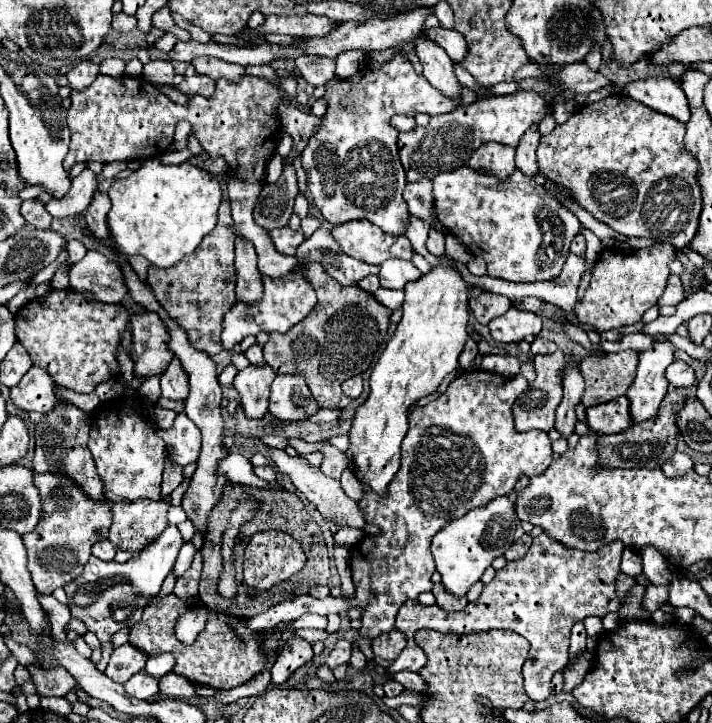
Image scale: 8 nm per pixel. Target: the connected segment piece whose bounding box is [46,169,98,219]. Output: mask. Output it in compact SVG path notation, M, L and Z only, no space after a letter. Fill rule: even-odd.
M84 169L78 177L72 179L72 187L70 191L60 197L60 199L52 199L46 203L46 209L52 217L56 219L66 219L66 217L74 217L86 211L86 207L92 201L92 195L96 191L96 175L90 169Z

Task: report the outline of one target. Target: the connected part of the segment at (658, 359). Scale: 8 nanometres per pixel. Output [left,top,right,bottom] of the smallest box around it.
[626,335,674,425]

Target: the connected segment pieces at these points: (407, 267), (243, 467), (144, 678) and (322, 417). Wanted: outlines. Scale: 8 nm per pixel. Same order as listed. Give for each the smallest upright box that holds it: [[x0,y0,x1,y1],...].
[[380,259,422,289],[216,453,278,489],[124,669,158,699],[307,408,341,423]]

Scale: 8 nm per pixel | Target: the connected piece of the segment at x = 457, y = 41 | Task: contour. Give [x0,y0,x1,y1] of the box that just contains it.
[424,29,468,63]

